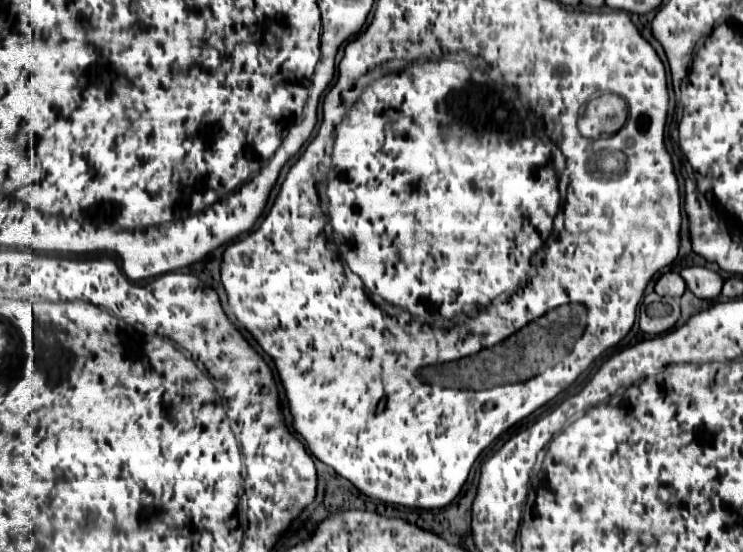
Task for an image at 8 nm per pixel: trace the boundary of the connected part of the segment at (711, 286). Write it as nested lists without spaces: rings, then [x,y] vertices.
[[[686,267],[680,275],[686,287],[700,299],[716,299],[722,291],[722,277],[706,267]]]

